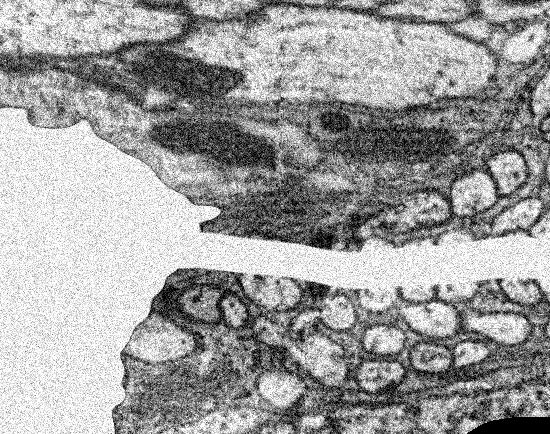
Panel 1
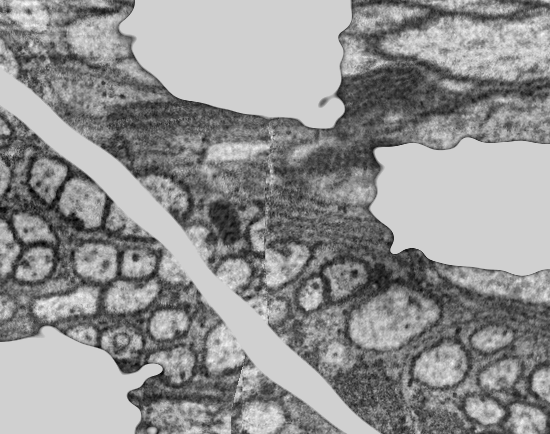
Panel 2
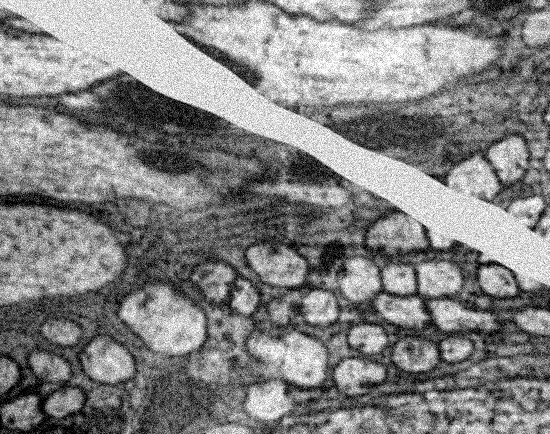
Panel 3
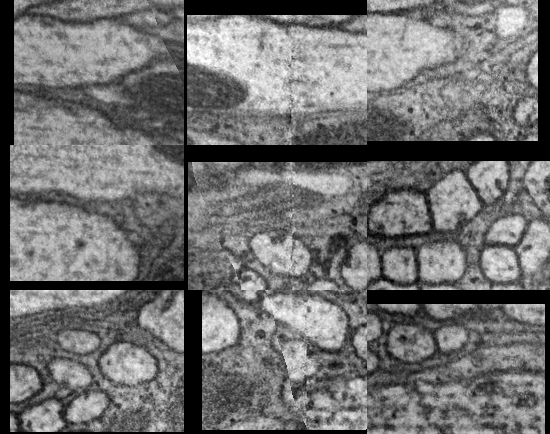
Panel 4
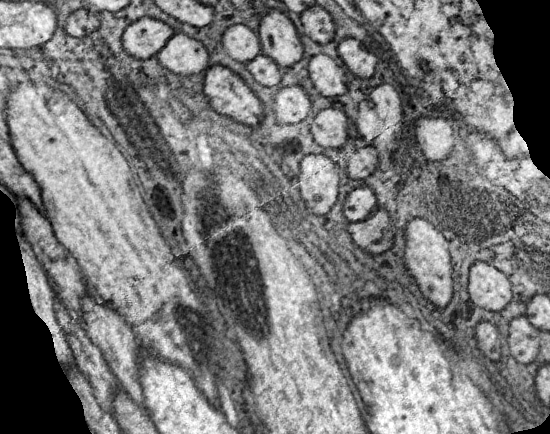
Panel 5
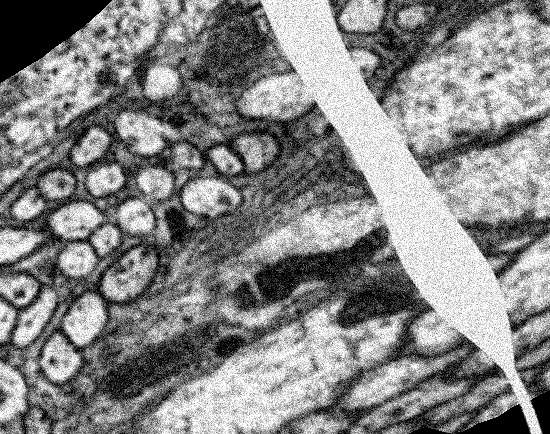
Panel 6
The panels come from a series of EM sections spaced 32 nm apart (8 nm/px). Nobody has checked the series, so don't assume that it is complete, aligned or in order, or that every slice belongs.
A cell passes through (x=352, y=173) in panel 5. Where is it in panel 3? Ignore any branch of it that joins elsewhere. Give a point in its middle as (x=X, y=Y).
(x=282, y=313)

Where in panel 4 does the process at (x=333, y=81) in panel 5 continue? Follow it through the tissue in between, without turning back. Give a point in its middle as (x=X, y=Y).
(x=368, y=327)

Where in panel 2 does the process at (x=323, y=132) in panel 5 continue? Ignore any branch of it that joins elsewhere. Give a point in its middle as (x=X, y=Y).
(x=232, y=274)

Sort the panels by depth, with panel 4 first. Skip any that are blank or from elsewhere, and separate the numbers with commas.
4, 3, 2, 1, 6, 5

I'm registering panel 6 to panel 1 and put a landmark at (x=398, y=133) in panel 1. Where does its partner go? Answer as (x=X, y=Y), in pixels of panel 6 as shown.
(x=171, y=368)

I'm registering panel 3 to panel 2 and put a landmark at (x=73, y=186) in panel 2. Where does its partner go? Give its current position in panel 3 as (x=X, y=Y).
(x=482, y=172)

